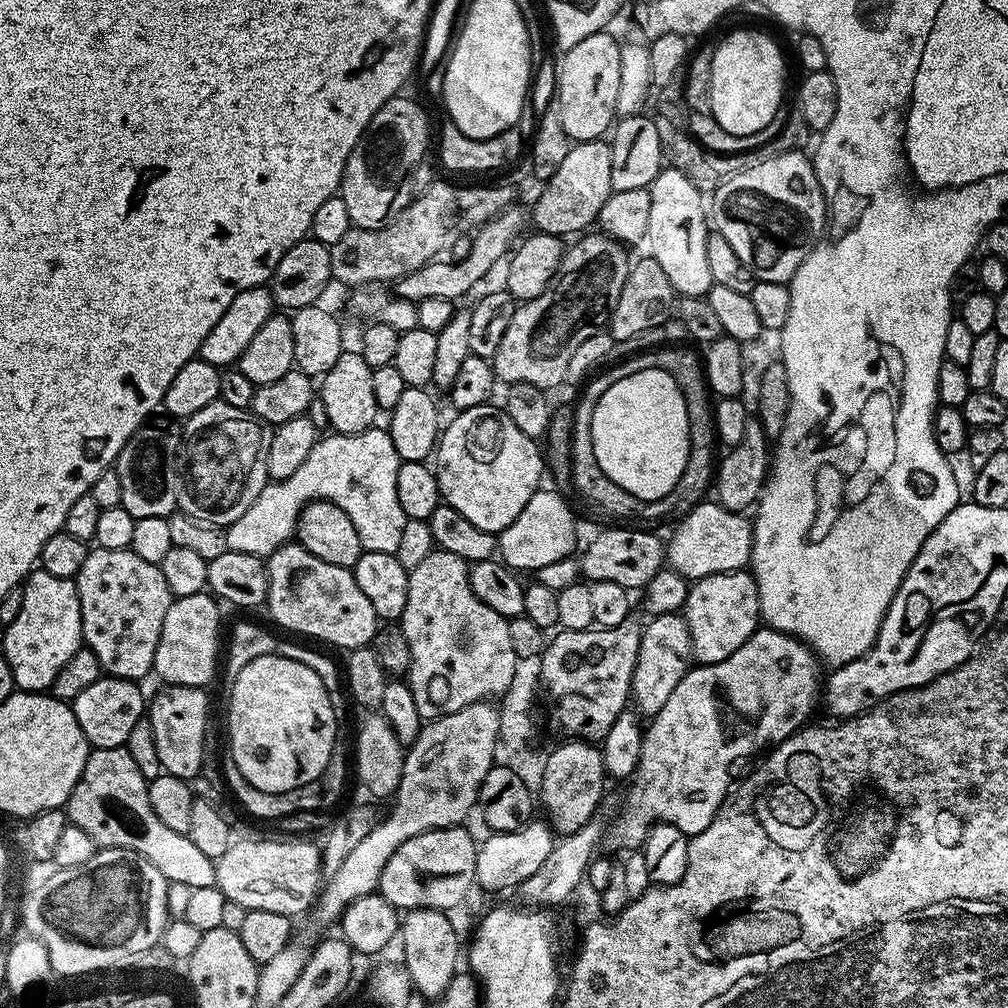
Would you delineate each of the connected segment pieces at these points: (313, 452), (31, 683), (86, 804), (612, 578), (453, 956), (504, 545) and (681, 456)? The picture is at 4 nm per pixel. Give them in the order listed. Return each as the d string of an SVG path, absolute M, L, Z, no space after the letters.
M373 426L365 430L365 432L359 432L353 436L328 434L325 440L324 437L317 439L315 446L310 450L310 454L306 454L306 462L302 462L302 466L298 466L298 470L294 470L294 474L290 474L290 478L271 481L264 487L262 494L258 494L258 498L254 498L254 503L250 506L250 510L246 510L246 514L242 514L242 518L237 518L233 524L229 524L223 529L223 547L229 552L254 554L255 556L266 558L270 554L274 554L274 550L278 550L282 545L289 543L295 537L296 522L300 517L300 512L307 504L311 504L313 500L328 500L334 506L338 506L338 510L342 510L346 514L346 518L350 518L350 522L354 522L354 530L358 530L358 538L360 539L360 546L363 551L394 554L398 550L398 544L402 539L403 527L406 526L409 520L407 514L402 510L402 505L398 503L398 470L400 469L401 463L400 456L394 450L394 442L390 438L390 434L380 426Z
M36 570L25 579L22 594L22 610L18 618L3 629L2 654L10 662L14 682L21 692L47 693L58 670L84 644L82 634L82 610L78 602L75 579L54 578L54 574Z
M127 747L92 748L89 751L86 766L82 770L74 790L68 795L66 811L71 823L86 830L86 834L90 834L97 849L134 850L138 854L142 854L142 858L154 862L154 866L158 866L158 870L162 870L164 877L173 885L185 884L185 889L188 890L202 886L216 886L216 861L206 858L206 854L202 854L202 850L198 850L198 846L194 846L194 842L188 835L178 830L170 830L170 826L163 824L159 820L158 814L154 814L148 797L148 781L144 779L142 770L138 770L134 758L130 758Z
M608 528L600 532L579 553L580 574L585 581L618 582L629 590L644 590L666 564L666 544L652 532L640 528Z
M413 908L405 911L400 925L398 944L404 947L403 967L407 968L412 979L413 989L425 996L428 1002L437 1000L450 986L458 974L456 963L462 960L462 944L456 937L456 928L447 911L439 912L433 908Z
M537 490L530 498L530 502L522 506L522 514L518 514L518 518L510 522L510 526L506 526L498 533L499 559L509 568L519 570L521 573L528 571L531 573L550 562L558 562L562 558L571 556L577 551L576 520L572 517L571 506L560 497L563 495L559 491L544 491Z
M646 369L614 382L614 386L610 386L610 390L598 398L598 406L594 406L592 441L594 458L598 458L598 466L606 470L606 478L618 482L618 486L622 486L634 498L647 502L670 494L678 478L682 478L688 461L686 402L674 378L664 370Z

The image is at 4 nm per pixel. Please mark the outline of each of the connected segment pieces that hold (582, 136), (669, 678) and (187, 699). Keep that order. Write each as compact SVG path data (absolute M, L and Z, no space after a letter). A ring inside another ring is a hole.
M605 30L590 34L590 38L582 38L578 46L559 57L561 60L556 68L554 111L562 122L562 130L566 130L574 142L601 139L617 119L618 86L622 82L622 44L610 33Z
M679 611L653 616L648 622L649 624L643 625L644 633L642 642L638 646L638 658L634 666L630 697L631 703L633 705L636 703L635 711L641 717L645 716L644 718L656 716L658 710L666 706L674 686L682 682L682 678L688 673L690 661L693 659L690 630Z
M181 684L161 687L156 697L151 697L146 719L154 730L154 743L158 745L160 767L169 776L177 776L189 782L195 781L204 764L204 735L208 732L208 696L204 688L191 688Z

